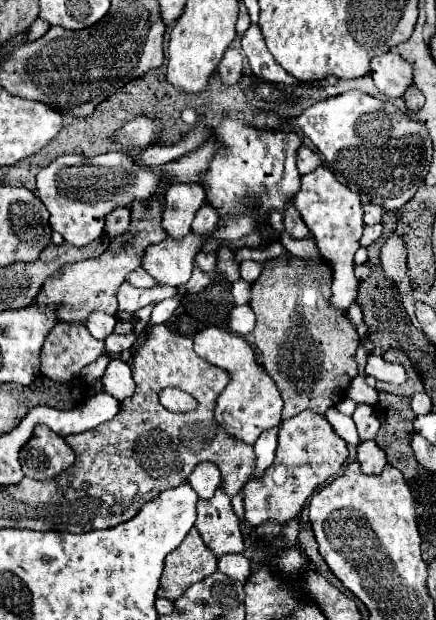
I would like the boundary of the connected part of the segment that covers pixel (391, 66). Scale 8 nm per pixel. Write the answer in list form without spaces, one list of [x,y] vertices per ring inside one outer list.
[[[388,51],[370,61],[370,75],[376,87],[388,97],[402,97],[408,85],[412,85],[410,63],[396,51]]]

